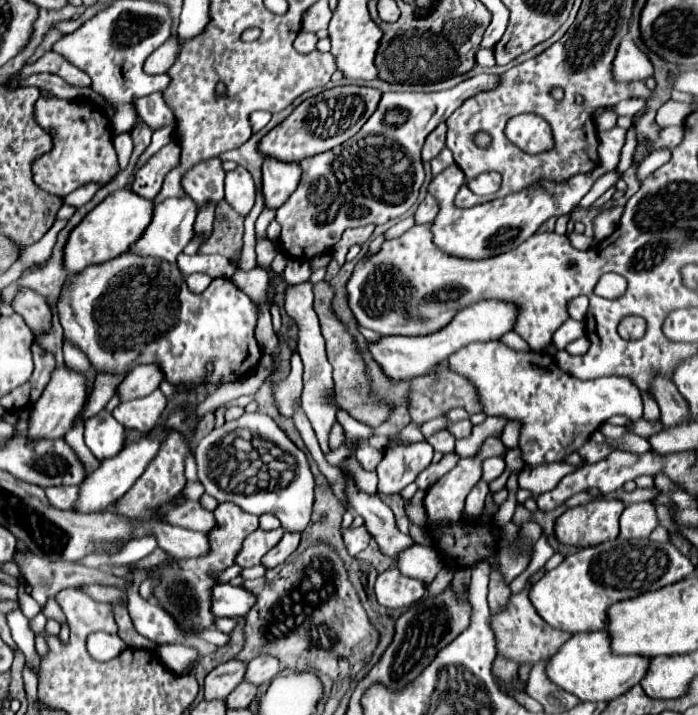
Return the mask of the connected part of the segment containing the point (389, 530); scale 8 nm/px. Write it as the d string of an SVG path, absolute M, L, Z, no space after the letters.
M347 489L347 497L355 511L365 519L365 527L383 555L397 561L399 553L413 545L413 539L397 529L393 511L379 497L359 493L359 489Z

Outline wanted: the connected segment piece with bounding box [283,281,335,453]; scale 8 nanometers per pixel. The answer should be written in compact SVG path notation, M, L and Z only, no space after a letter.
M305 281L301 285L293 285L287 289L287 303L283 307L287 311L287 315L291 315L293 323L299 327L299 341L297 341L297 351L303 359L305 365L305 373L303 373L303 393L301 393L301 407L307 415L307 419L311 421L315 435L319 439L319 445L323 449L323 453L329 451L327 439L329 439L329 431L335 423L335 407L329 403L329 395L333 393L333 377L331 377L331 365L327 361L325 355L325 341L323 335L319 331L319 317L313 309L313 291L311 291L311 281Z

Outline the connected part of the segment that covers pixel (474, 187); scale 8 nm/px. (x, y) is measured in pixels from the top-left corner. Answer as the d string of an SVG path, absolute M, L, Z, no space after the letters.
M481 173L479 177L475 177L473 181L469 181L469 189L475 193L475 195L491 195L499 189L501 185L501 177L499 173Z

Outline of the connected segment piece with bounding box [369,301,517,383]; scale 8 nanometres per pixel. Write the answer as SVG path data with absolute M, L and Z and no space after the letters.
M479 301L477 305L461 309L453 317L453 321L447 323L437 333L429 333L429 335L423 335L423 337L381 337L381 339L369 343L369 353L373 355L373 359L377 361L377 365L381 367L383 375L389 381L393 381L393 383L411 381L413 377L425 375L435 365L447 361L449 355L459 351L463 345L469 345L473 341L499 339L503 333L513 329L515 313L517 313L517 309L513 305L509 305L509 303Z

